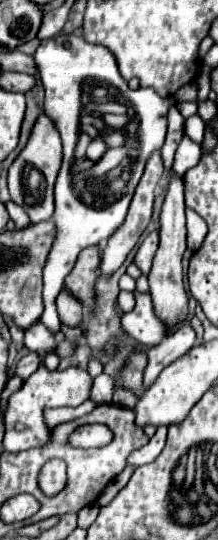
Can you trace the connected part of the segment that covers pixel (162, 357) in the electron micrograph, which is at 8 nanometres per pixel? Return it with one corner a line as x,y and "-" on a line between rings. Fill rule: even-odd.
191,324
181,326
177,332
169,334
163,338
161,344
149,348
149,364
145,368
145,378
143,378
143,386
149,388
155,378
159,376
159,372
169,366
171,362
175,362
177,358
181,358
187,350
193,348
193,344
197,342
195,338
195,330

